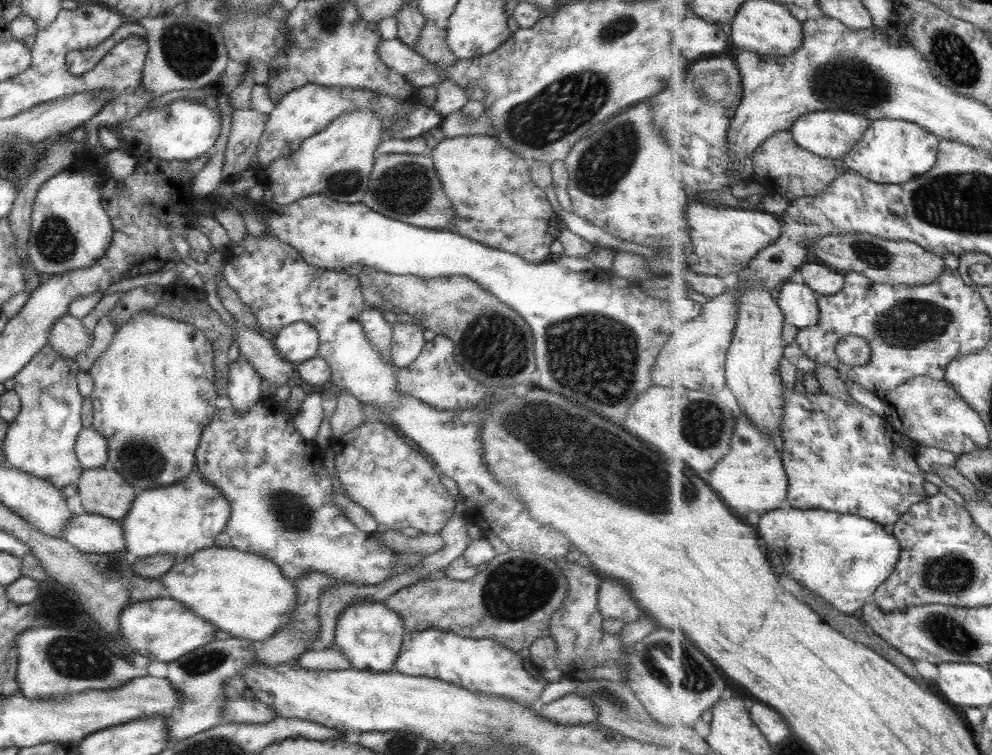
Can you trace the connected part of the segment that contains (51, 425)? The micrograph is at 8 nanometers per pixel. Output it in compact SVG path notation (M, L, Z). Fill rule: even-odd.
M45 345L12 378L15 383L12 392L20 400L20 409L17 412L17 417L8 426L5 433L2 453L6 465L29 476L47 481L57 490L73 485L82 471L73 452L77 433L82 430L80 408L84 399L75 387L76 371L73 360L64 359L49 345Z

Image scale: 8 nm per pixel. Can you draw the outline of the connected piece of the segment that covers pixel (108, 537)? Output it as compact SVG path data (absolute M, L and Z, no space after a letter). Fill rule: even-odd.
M72 515L61 538L85 554L124 553L122 526L104 515Z

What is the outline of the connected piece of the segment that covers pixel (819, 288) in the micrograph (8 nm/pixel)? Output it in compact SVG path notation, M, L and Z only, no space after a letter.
M815 259L809 260L799 270L798 278L818 294L832 295L844 289L845 273Z

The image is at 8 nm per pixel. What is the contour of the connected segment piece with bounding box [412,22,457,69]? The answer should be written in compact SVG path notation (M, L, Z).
M427 23L421 27L412 49L433 65L444 69L453 64L457 58L451 54L445 42L445 29Z

